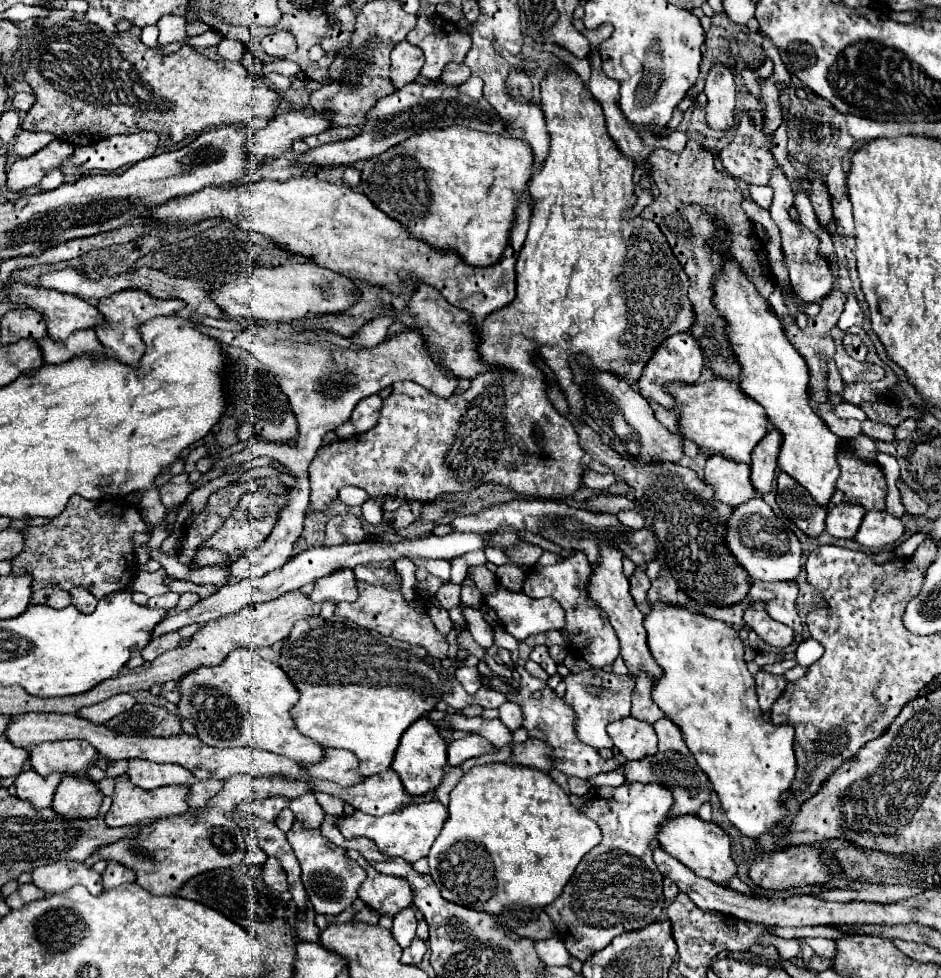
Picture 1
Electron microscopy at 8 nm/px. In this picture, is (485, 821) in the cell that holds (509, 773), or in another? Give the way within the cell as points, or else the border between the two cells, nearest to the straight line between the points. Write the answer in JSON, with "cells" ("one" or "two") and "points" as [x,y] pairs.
{"cells":"one","points":[[497,798]]}

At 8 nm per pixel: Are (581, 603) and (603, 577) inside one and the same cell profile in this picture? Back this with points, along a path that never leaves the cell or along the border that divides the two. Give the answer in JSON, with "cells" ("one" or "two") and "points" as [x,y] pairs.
{"cells":"two","points":[[593,565],[594,573],[589,583],[588,594],[591,594],[591,597],[608,615],[610,624],[614,627],[620,643],[619,655]]}

